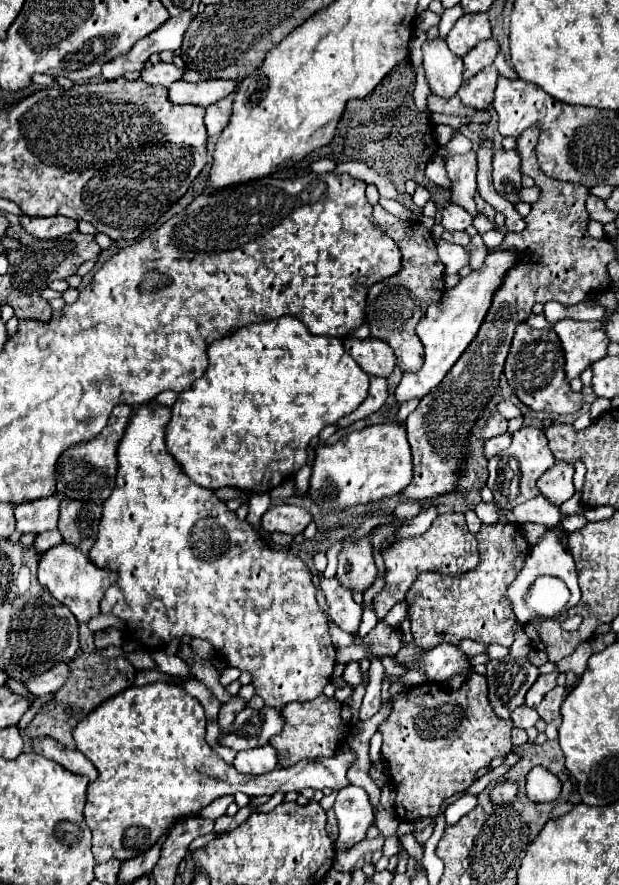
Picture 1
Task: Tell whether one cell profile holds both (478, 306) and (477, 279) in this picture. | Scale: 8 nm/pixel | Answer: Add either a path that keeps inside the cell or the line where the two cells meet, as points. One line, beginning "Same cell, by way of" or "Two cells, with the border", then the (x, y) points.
Same cell, by way of (481, 291)

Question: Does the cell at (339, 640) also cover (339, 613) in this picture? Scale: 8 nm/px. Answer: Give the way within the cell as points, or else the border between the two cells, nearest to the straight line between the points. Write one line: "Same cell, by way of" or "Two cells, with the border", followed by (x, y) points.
Two cells, with the border (329, 620), (332, 620), (332, 622), (334, 622), (334, 624), (337, 624), (342, 630), (344, 630), (344, 632), (356, 634)

